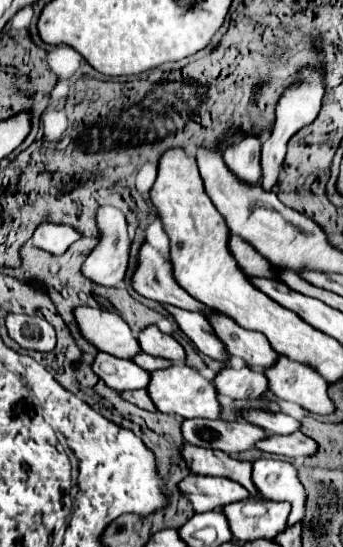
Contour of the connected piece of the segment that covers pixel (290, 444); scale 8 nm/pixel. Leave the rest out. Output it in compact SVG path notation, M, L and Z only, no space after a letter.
M297 431L291 435L271 435L259 441L257 449L283 455L283 457L291 457L291 459L305 459L305 457L315 455L319 451L319 445L311 437Z

